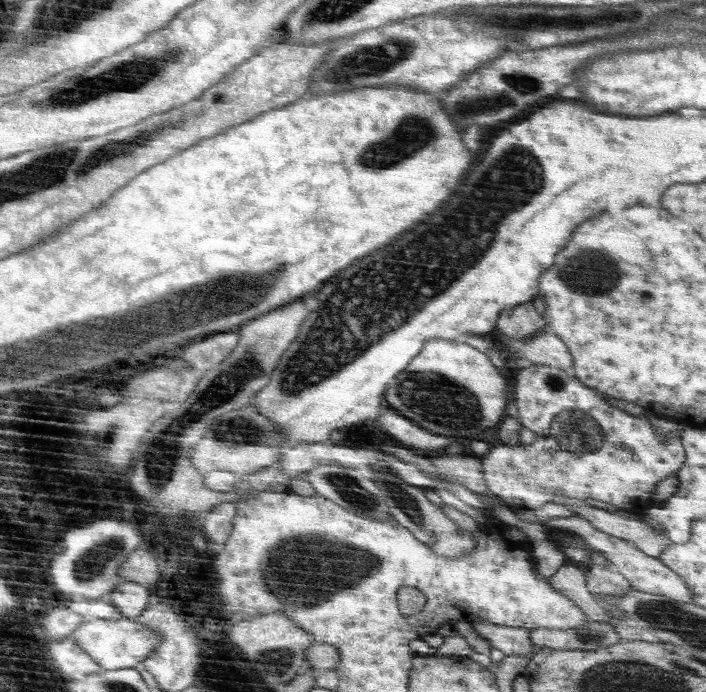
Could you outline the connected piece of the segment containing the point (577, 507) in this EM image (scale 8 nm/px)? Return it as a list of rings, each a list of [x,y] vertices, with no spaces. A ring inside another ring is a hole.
[[[564,492],[554,493],[551,503],[564,506],[564,509],[572,512],[576,517],[592,522],[594,528],[626,540],[654,558],[658,558],[662,550],[666,549],[666,545],[672,543],[667,538],[667,534],[654,530],[644,522],[624,518],[620,514],[613,513],[612,510],[601,509],[600,506],[570,497]]]

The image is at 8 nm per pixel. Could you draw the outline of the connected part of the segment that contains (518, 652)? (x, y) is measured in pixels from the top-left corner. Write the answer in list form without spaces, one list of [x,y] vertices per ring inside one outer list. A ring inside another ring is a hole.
[[[473,623],[474,630],[488,639],[491,646],[502,651],[506,656],[529,656],[533,652],[530,641],[530,629],[511,627],[492,623]]]

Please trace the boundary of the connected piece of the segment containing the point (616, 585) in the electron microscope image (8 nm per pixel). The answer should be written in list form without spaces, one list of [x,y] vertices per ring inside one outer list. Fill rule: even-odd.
[[[596,565],[586,569],[588,590],[593,596],[600,598],[620,598],[632,588],[617,570],[605,569]]]

